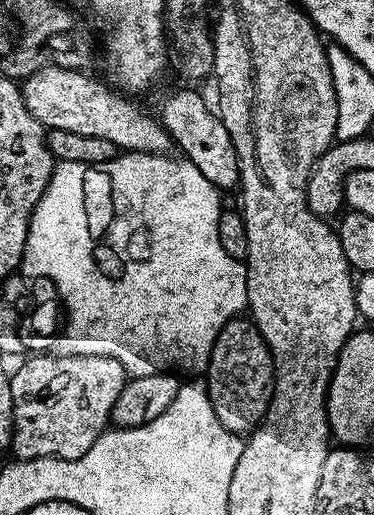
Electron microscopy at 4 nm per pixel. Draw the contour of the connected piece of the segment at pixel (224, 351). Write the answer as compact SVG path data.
M235 317L222 324L204 374L212 409L216 409L216 417L220 417L220 425L224 425L224 429L245 436L266 418L274 395L274 359L258 326L249 318Z

